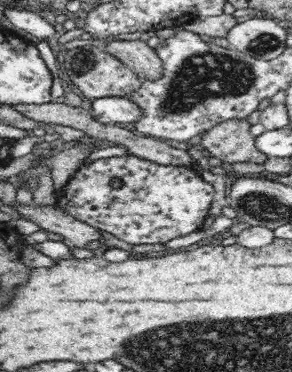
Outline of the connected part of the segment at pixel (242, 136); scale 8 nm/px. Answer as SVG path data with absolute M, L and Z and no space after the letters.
M229 120L215 125L201 137L199 148L205 154L218 157L223 163L265 163L267 155L255 147L255 138L249 133L247 120Z

